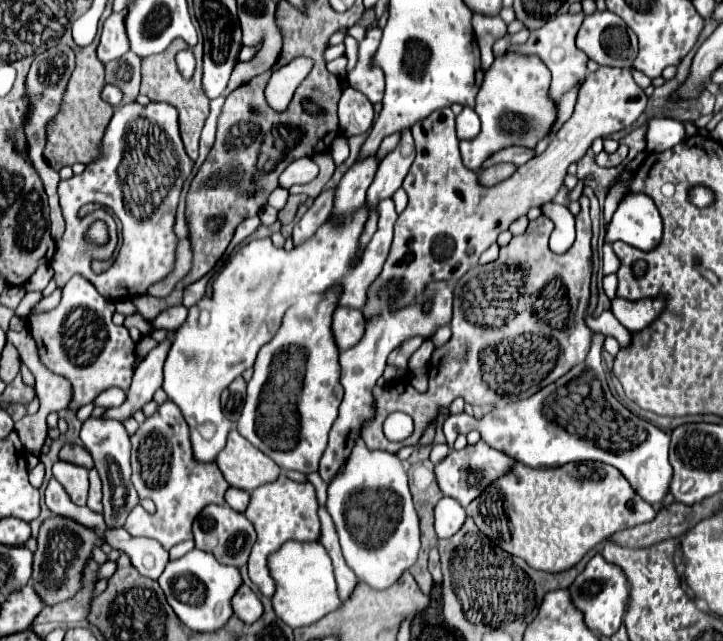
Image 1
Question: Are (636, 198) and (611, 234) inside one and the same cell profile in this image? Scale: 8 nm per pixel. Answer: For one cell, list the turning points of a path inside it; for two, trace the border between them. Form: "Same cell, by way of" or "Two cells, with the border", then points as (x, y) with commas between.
Same cell, by way of (621, 216)

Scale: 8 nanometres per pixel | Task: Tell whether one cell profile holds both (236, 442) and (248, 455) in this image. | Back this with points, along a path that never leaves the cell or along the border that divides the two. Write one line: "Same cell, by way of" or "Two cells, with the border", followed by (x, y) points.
Same cell, by way of (243, 449)

